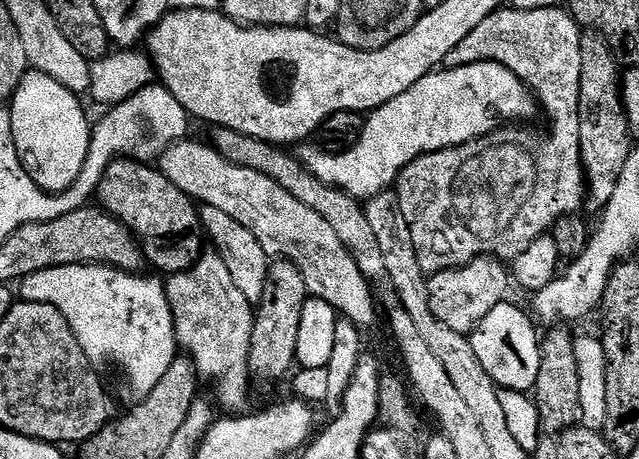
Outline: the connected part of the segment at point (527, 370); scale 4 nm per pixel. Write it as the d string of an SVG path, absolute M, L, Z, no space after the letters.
M504 302L493 306L485 318L470 333L469 339L473 346L473 354L477 354L477 362L485 366L485 374L493 378L493 382L500 389L508 392L530 393L537 382L537 374L541 370L540 333L535 333L536 323L530 315L527 316L512 302Z

